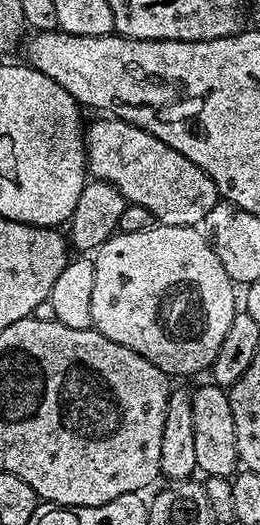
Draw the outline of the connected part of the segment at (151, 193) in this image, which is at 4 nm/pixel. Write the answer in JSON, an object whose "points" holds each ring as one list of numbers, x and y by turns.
{"points":[[98,118,84,132,86,166,96,180,107,180,126,199,127,204,144,206,159,224,198,226,205,221,208,210,219,203,218,187,184,154,172,150,160,138,140,130,127,120]]}

